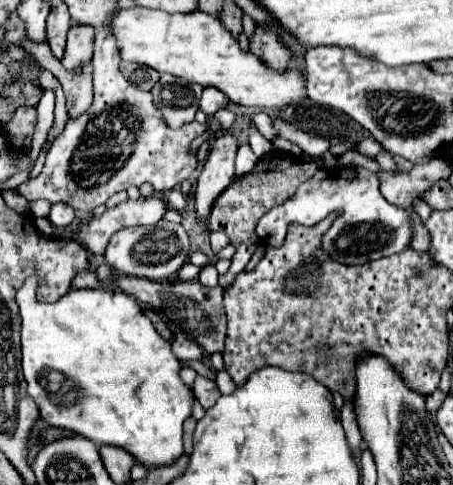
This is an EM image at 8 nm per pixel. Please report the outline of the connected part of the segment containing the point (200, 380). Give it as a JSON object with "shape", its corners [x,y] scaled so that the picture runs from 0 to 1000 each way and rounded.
{"shape":[[[435,775],[435,779],[430,779],[426,812],[430,812],[430,821],[444,829],[444,837],[448,837],[453,845],[466,841],[466,837],[479,829],[479,821],[488,816],[479,792],[475,792],[470,784],[453,779],[453,775]]]}

